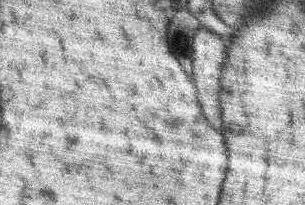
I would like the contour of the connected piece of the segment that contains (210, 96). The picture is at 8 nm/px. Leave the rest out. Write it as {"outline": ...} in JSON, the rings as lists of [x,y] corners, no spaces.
{"outline":[[[202,27],[196,31],[192,40],[192,65],[194,65],[192,81],[198,89],[198,103],[202,105],[202,113],[206,115],[208,123],[214,129],[222,129],[222,119],[220,119],[222,109],[218,103],[218,95],[220,95],[220,70],[226,60],[226,51],[228,51],[228,46],[220,39],[220,35]]]}

